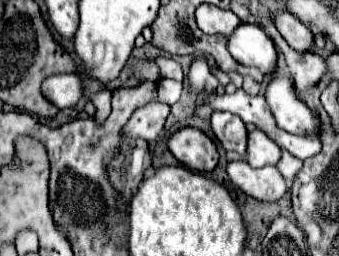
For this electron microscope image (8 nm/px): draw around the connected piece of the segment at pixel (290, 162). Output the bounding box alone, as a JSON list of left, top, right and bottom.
[277,148,301,186]

